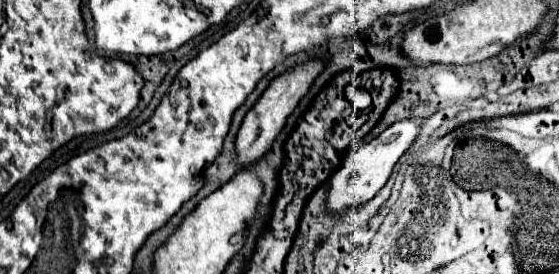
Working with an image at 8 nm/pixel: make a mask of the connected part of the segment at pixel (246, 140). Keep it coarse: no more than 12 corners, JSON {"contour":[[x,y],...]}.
{"contour":[[311,60],[275,78],[235,140],[243,168],[261,160],[323,70]]}

